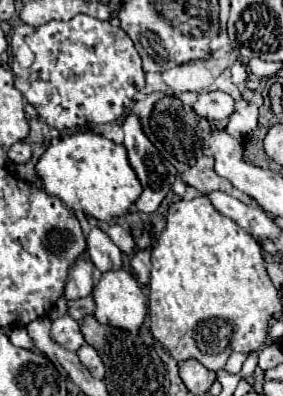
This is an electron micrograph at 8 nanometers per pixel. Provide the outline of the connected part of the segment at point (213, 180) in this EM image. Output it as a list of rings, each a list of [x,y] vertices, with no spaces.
[[[199,157],[187,171],[181,173],[181,181],[195,187],[197,191],[201,193],[209,193],[209,191],[225,191],[233,197],[237,197],[239,201],[243,203],[251,203],[253,199],[247,197],[245,193],[241,193],[239,189],[235,189],[227,179],[219,177],[215,171],[213,171],[213,159],[211,157]]]

